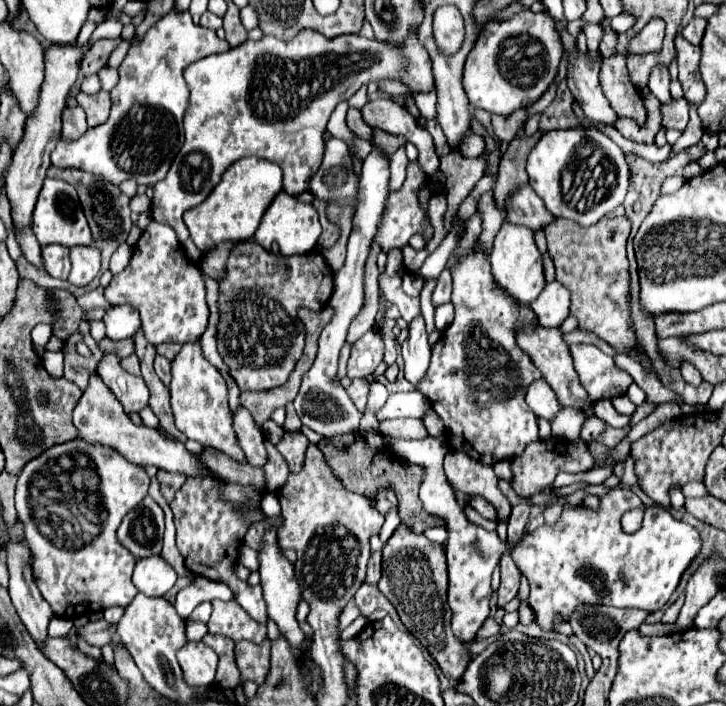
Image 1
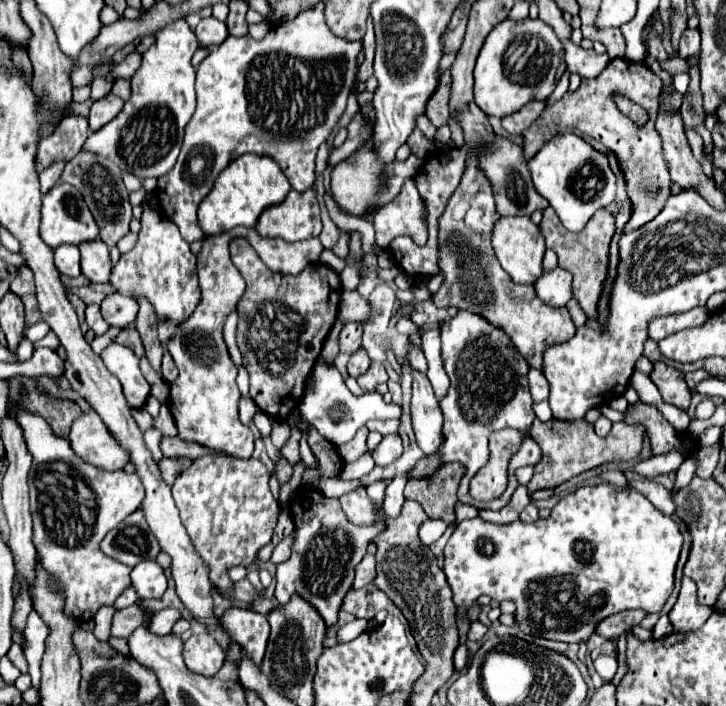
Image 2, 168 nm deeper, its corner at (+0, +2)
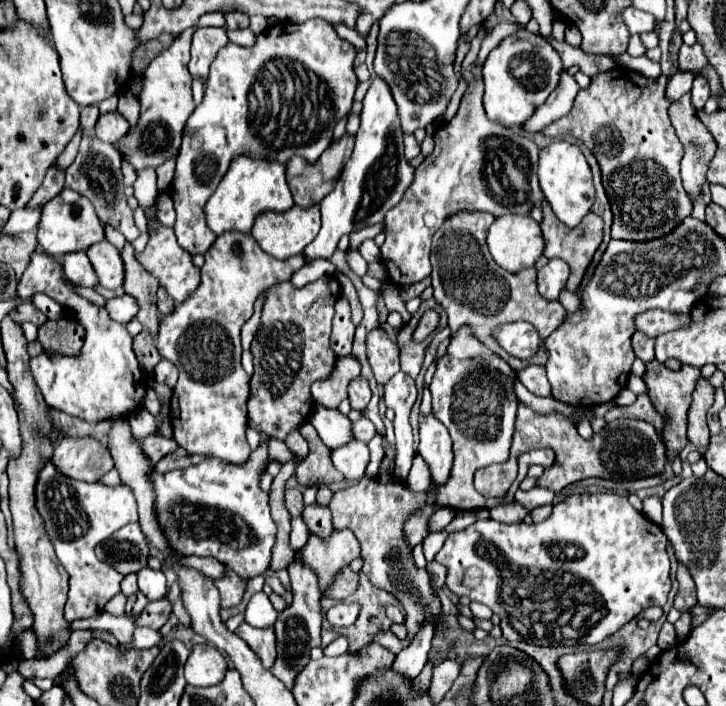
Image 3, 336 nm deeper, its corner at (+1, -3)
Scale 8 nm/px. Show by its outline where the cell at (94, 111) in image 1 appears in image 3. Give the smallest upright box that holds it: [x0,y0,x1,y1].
[96,111,130,143]

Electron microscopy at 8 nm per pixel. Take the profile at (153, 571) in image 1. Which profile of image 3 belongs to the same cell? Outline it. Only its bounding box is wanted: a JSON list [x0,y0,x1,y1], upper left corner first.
[138,567,166,601]

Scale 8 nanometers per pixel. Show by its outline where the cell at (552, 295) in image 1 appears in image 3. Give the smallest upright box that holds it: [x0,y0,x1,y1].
[538,259,570,301]

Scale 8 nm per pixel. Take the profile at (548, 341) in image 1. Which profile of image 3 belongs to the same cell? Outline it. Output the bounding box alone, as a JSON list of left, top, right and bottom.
[432,211,566,371]

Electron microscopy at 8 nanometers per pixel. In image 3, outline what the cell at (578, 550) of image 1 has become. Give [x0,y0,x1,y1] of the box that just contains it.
[436,493,672,647]

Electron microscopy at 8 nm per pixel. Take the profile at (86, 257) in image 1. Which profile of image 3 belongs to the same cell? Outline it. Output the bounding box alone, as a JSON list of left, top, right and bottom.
[86,241,124,289]

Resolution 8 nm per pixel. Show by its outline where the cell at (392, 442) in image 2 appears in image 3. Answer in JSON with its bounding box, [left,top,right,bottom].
[332,439,370,479]

